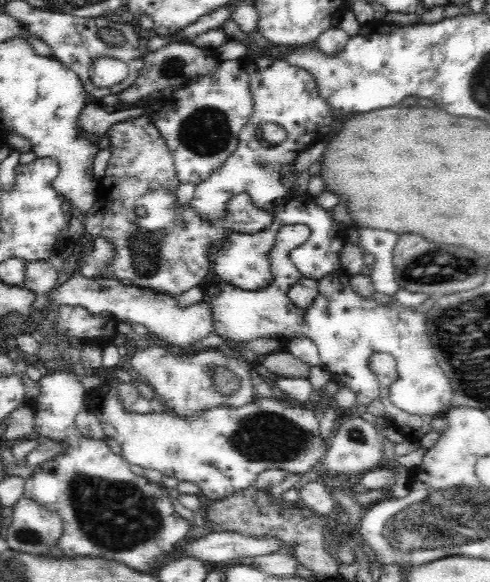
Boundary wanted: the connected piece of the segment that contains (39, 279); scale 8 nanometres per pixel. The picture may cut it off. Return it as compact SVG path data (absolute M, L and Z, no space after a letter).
M46 260L28 261L24 287L32 289L36 298L31 305L33 312L42 312L49 305L47 294L58 285L58 271Z

